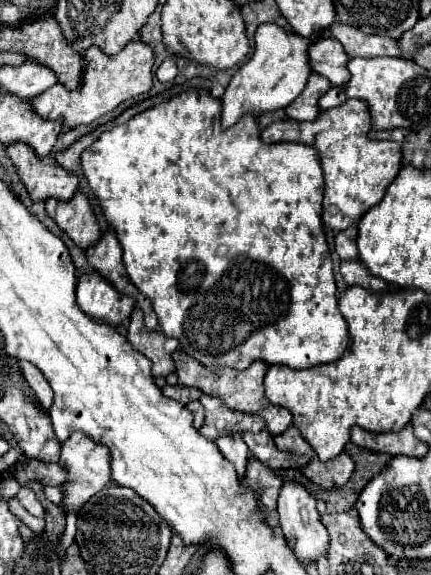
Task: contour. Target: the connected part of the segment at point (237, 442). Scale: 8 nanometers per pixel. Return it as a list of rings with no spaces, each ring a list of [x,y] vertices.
[[[225,434],[225,436],[219,436],[215,442],[217,442],[221,454],[235,466],[237,474],[243,478],[247,458],[249,458],[249,448],[243,442],[243,438],[239,438],[239,434]]]

